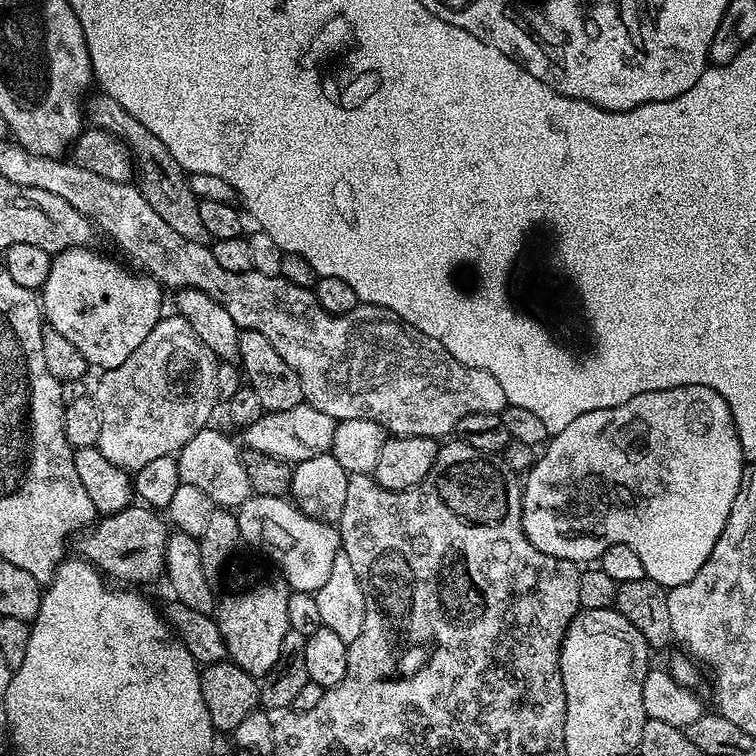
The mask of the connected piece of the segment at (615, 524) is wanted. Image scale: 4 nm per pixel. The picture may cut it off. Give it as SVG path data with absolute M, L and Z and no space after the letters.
M678 386L670 390L650 390L646 394L638 394L630 398L622 406L614 406L606 410L590 410L586 414L574 418L566 430L555 433L547 441L546 447L539 453L538 459L526 474L526 479L522 484L524 501L522 502L522 526L526 538L542 554L550 554L554 558L563 560L574 560L577 562L596 562L600 555L610 546L630 546L634 554L644 567L644 575L649 580L658 582L663 588L677 588L682 586L682 582L690 582L698 570L710 558L714 550L714 542L722 534L726 526L726 518L730 518L730 510L734 506L734 498L738 494L740 484L744 480L746 471L746 461L742 442L738 442L738 430L734 426L734 418L730 414L730 406L714 390L706 386Z

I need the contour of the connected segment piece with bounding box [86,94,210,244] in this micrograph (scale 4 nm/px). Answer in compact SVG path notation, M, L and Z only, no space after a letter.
M92 94L87 97L86 120L91 127L114 134L128 147L134 157L140 193L146 198L146 202L150 202L150 206L154 206L154 211L161 216L162 222L182 234L182 238L190 238L190 242L208 244L210 238L206 234L206 226L202 226L202 217L198 215L200 200L191 189L189 177L170 154L170 150L166 150L166 146L162 146L162 142L158 142L158 138L154 138L154 134L150 134L150 130L142 126L142 122L138 122L138 118L122 110L118 101L109 96Z

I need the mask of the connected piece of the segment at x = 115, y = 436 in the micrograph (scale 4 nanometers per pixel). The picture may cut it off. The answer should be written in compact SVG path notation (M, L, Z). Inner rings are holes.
M178 314L165 315L154 326L154 330L150 330L150 334L146 334L146 342L142 342L142 346L138 346L138 350L134 350L134 354L130 354L130 358L126 358L126 362L122 362L122 366L117 368L105 368L99 373L100 381L97 382L96 388L94 384L94 399L98 406L98 414L102 418L102 431L98 433L98 442L96 447L100 449L100 453L110 462L114 462L114 466L124 469L129 474L135 474L142 466L146 466L146 462L154 462L154 458L162 458L179 453L182 446L186 446L186 442L190 442L190 438L194 438L194 434L198 434L203 428L209 427L212 411L218 405L218 397L216 395L216 366L217 359L215 354L209 350L204 343L198 338L198 334L194 334L194 330L190 330L190 322L186 322L186 318L182 318Z

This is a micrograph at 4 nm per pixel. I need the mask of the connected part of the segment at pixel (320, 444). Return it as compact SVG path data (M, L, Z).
M307 402L294 406L294 410L265 412L258 422L250 422L250 426L243 428L243 447L270 454L273 458L282 458L295 466L306 462L306 458L318 458L318 454L323 452L331 453L337 423L334 418L330 418L330 414L322 414L322 410Z

